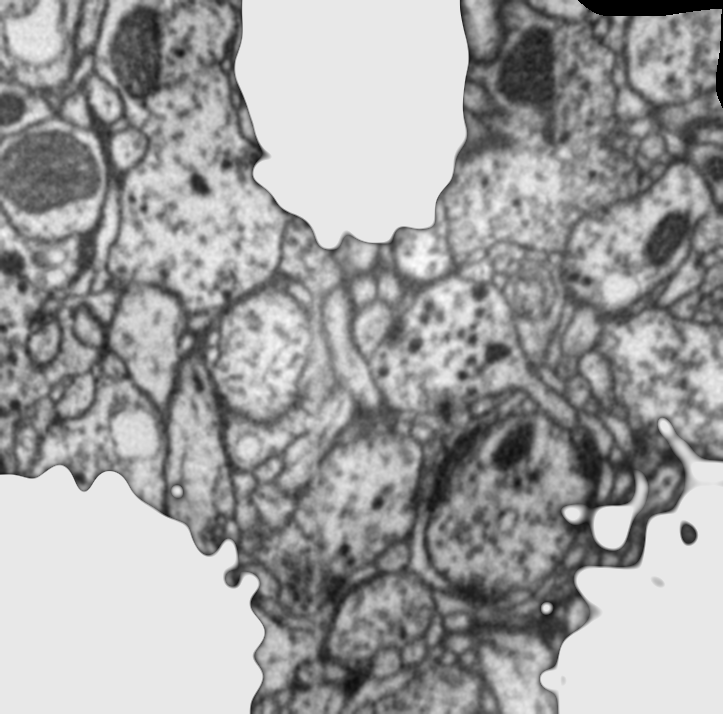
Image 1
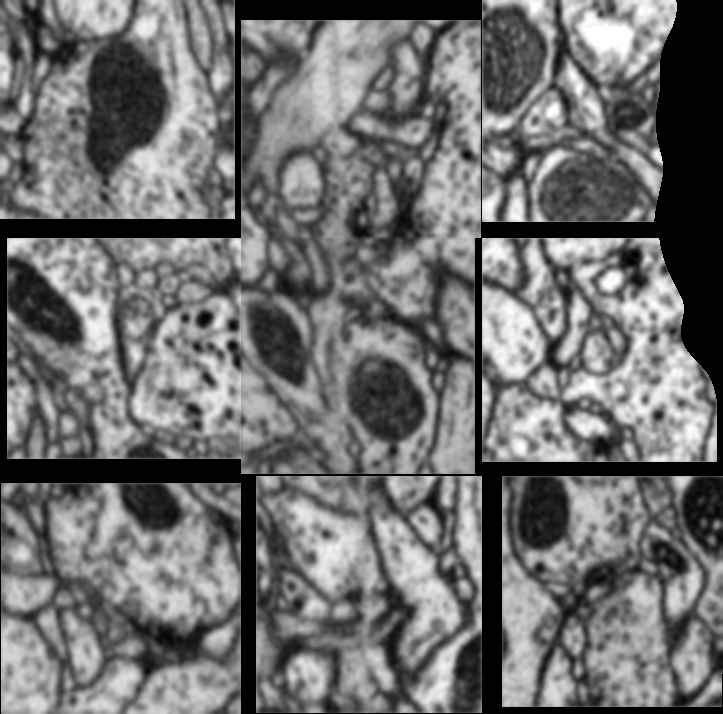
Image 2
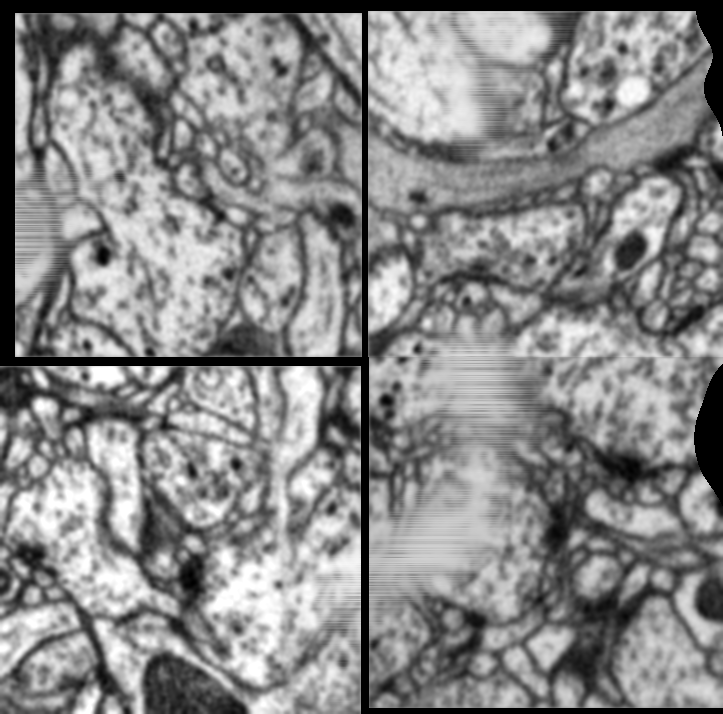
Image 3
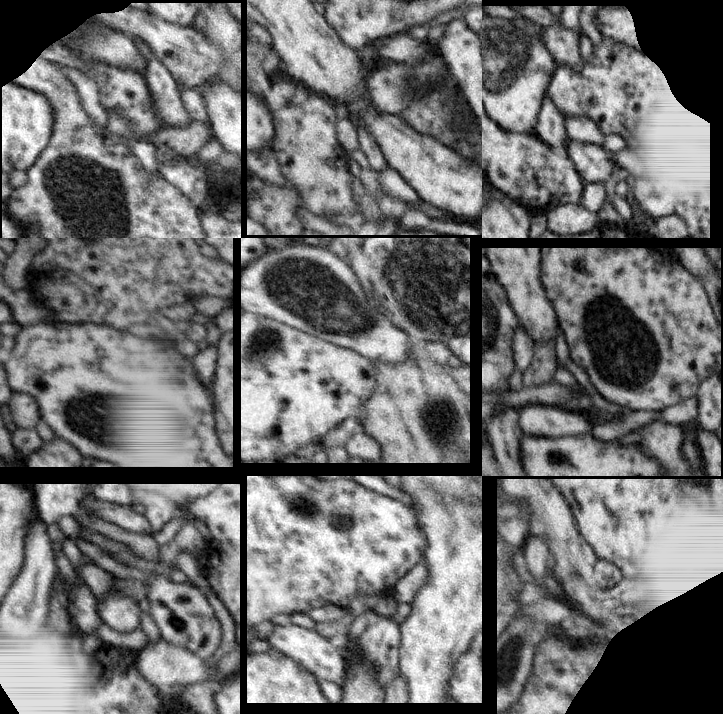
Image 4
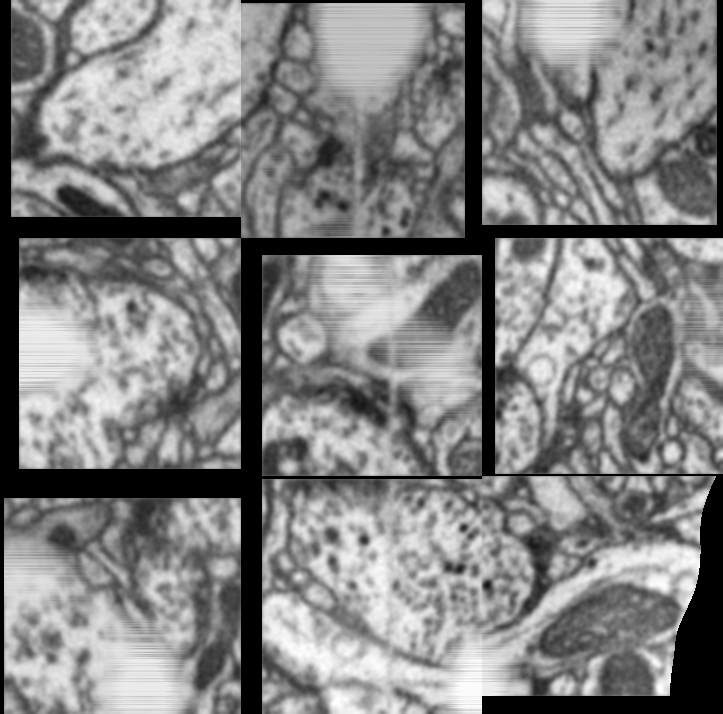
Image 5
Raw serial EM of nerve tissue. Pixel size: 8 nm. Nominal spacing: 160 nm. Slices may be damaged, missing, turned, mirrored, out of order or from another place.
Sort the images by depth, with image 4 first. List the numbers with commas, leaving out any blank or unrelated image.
4, 2, 1, 3, 5

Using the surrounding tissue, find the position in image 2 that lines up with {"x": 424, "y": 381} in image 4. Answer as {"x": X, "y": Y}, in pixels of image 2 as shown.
{"x": 323, "y": 462}

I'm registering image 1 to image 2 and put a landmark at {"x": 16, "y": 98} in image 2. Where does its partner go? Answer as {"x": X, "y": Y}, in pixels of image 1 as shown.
{"x": 633, "y": 68}

